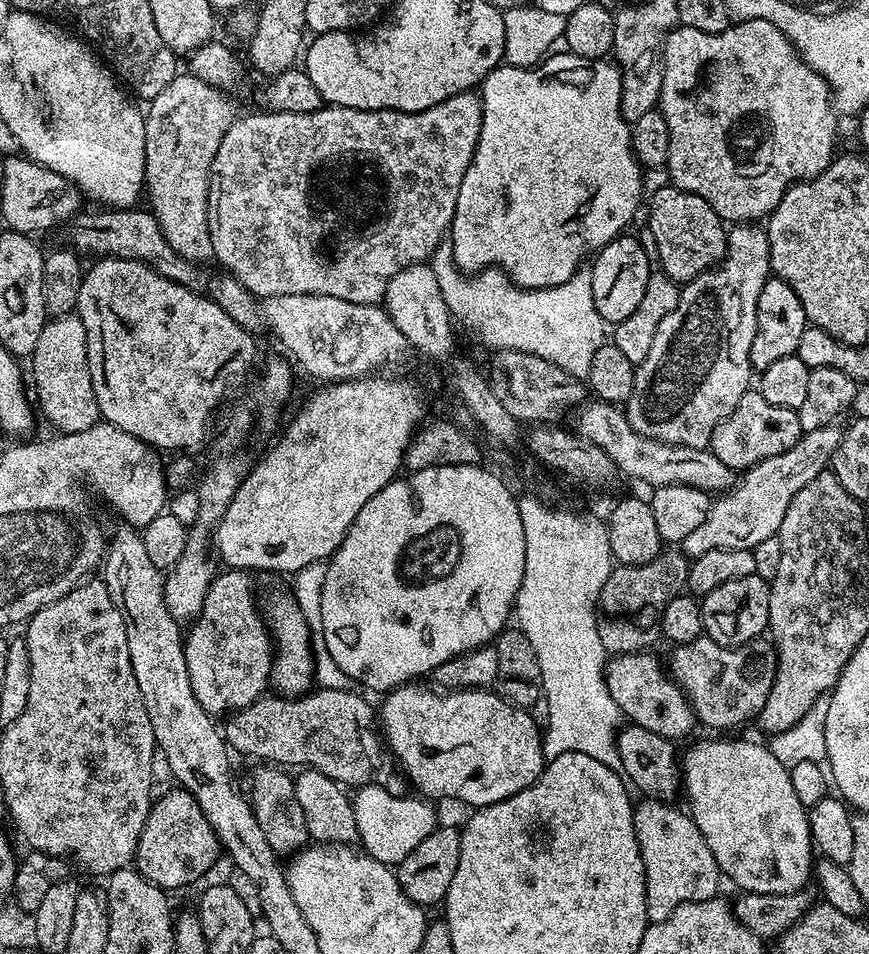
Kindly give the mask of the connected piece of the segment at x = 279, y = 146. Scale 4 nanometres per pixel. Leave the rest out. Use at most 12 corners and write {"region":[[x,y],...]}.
{"region":[[475,91],[241,115],[212,254],[380,304],[449,235]]}

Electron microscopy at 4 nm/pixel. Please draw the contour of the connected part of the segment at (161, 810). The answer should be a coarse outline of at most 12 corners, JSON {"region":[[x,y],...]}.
{"region":[[172,786],[148,812],[134,867],[154,886],[187,886],[220,839],[196,799]]}

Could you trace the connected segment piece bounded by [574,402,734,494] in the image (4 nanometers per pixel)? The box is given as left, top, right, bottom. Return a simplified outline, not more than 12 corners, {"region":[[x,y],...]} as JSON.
{"region":[[588,402],[575,431],[655,490],[723,494],[734,470],[708,448],[646,438],[623,407]]}

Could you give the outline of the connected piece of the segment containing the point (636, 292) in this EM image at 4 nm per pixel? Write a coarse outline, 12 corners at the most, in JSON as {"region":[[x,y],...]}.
{"region":[[621,234],[591,261],[594,306],[621,324],[642,302],[654,264]]}

